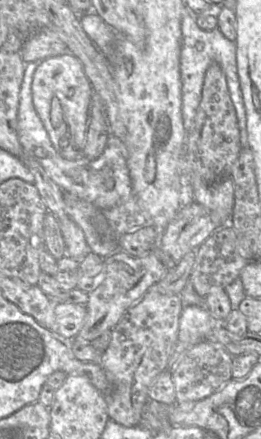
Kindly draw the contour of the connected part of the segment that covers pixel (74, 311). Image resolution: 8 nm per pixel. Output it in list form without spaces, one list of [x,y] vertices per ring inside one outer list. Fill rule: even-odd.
[[[56,302],[55,322],[50,330],[65,340],[73,340],[83,327],[86,313],[85,305]]]

